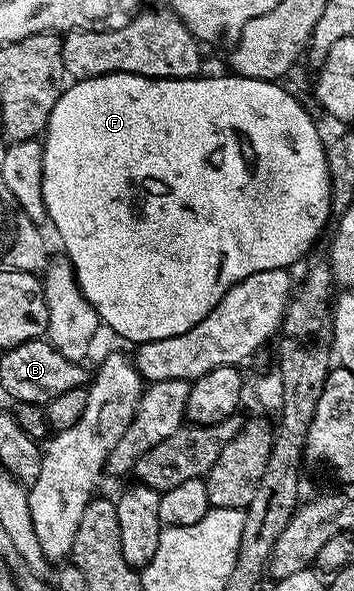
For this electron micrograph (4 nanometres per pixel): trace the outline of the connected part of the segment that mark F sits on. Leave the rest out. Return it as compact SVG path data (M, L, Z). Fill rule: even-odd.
M116 73L115 75L97 75L91 79L80 79L71 82L62 92L62 96L56 101L52 109L52 117L48 121L44 132L43 149L43 193L44 205L46 206L46 219L48 223L58 230L58 235L62 238L61 250L70 259L74 267L75 276L78 278L79 289L82 291L91 308L98 314L99 320L111 326L127 344L137 345L148 341L160 341L164 337L176 337L176 333L188 333L192 325L204 321L208 313L228 293L232 285L244 281L244 277L252 277L252 273L260 273L264 269L290 269L297 259L305 260L311 254L310 246L318 239L318 234L326 227L326 222L332 219L330 213L330 183L329 171L326 164L326 146L322 141L322 135L318 132L318 127L314 124L314 119L302 108L302 103L294 95L289 95L282 88L283 84L278 81L268 79L245 79L233 73L218 75L215 79L202 79L195 77L192 79L149 79L143 75L129 75L128 73Z

